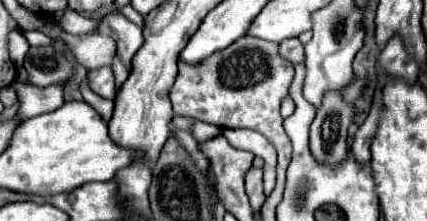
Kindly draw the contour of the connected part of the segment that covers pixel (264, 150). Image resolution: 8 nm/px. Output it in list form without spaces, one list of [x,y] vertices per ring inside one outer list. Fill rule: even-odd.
[[[224,130],[222,134],[234,148],[250,150],[252,154],[264,158],[264,196],[268,198],[276,186],[276,150],[272,144],[254,130]]]

